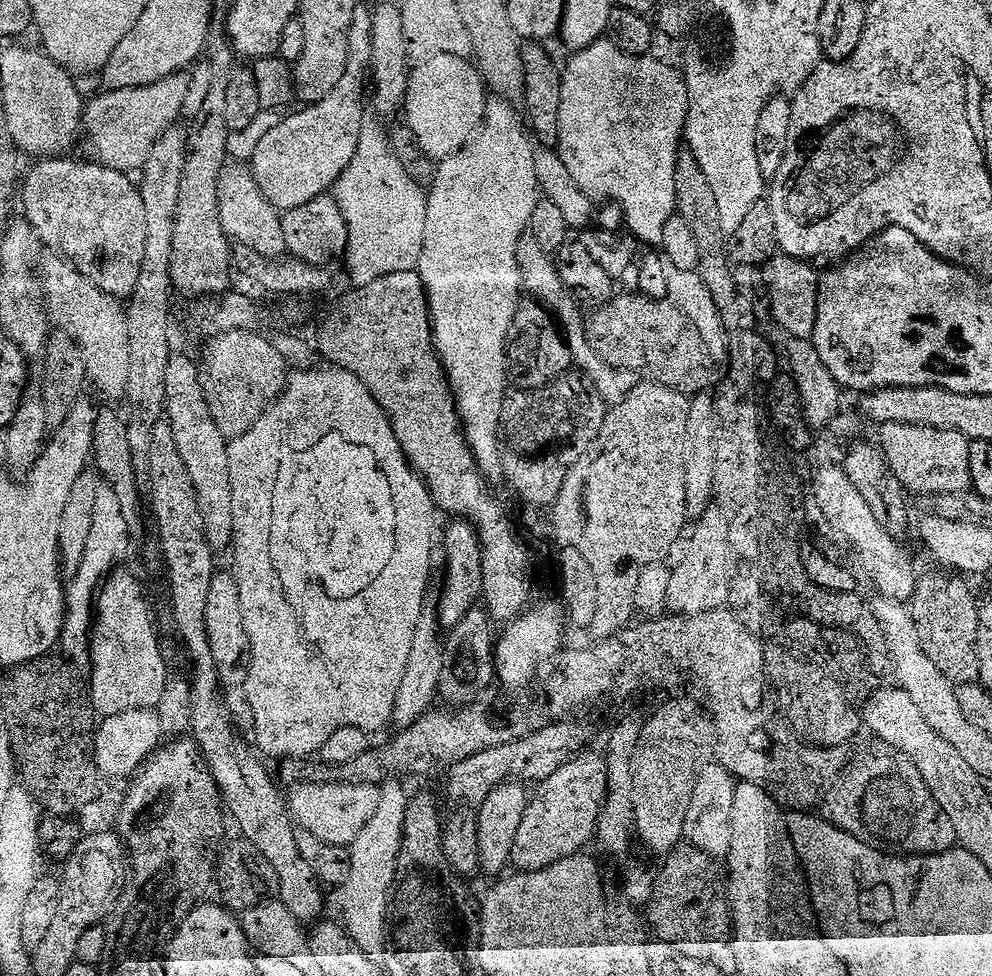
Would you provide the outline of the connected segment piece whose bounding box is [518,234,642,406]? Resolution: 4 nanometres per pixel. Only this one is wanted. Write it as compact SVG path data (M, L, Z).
M530 234L524 235L520 240L518 270L523 291L536 303L543 304L556 317L559 327L564 333L564 341L568 344L572 355L573 365L577 369L581 368L579 371L586 377L589 385L598 390L605 405L611 406L626 402L626 398L630 398L630 394L634 394L636 387L641 384L641 376L610 366L597 358L596 351L588 345L588 326L585 313L580 313L581 305L566 286L566 282L562 282L556 269L555 259L546 250L542 250L542 246L538 246L538 242L534 242L534 238Z

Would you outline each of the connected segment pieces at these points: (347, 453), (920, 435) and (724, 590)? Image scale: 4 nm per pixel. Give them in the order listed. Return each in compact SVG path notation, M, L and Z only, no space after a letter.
M335 366L293 371L288 377L288 387L275 404L265 410L262 418L258 418L246 434L229 443L228 457L232 479L232 544L236 547L231 567L238 582L238 594L242 594L242 618L246 622L246 634L250 634L252 647L252 669L246 693L252 716L256 719L255 743L259 751L265 757L308 758L311 752L312 755L319 753L326 738L342 726L354 726L369 734L375 733L375 728L391 721L394 698L398 694L398 686L402 686L406 664L410 662L414 632L418 630L418 622L424 613L424 602L430 596L428 579L432 576L434 505L428 485L418 473L412 471L388 416L378 406L368 387L354 374Z
M885 424L879 432L878 444L884 450L886 462L909 493L921 492L925 498L931 498L942 494L967 492L971 489L970 442L962 434L950 430L934 430L926 426L906 426L905 424Z
M711 507L697 519L694 534L680 564L671 571L667 609L687 617L709 613L725 607L730 601L734 557L728 519L717 507Z

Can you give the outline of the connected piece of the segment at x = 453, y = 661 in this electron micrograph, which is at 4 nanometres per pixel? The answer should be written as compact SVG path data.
M477 606L452 628L444 640L444 669L440 683L439 699L445 700L448 706L473 704L489 691L491 684L497 683L496 678L496 642L498 628L490 615L489 609Z

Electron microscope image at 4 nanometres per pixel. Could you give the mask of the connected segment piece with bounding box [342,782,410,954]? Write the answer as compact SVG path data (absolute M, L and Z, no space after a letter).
M389 782L380 788L378 810L374 810L362 834L358 834L358 838L350 845L350 878L342 889L343 923L346 931L362 951L373 954L380 954L380 951L383 953L386 948L388 902L392 895L392 885L396 882L396 863L400 857L400 848L404 844L404 823L410 796L404 793L400 784L403 783Z

